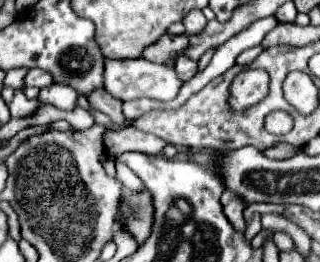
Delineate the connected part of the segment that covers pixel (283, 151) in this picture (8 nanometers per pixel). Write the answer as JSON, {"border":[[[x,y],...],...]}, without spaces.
{"border":[[[281,142],[263,151],[265,156],[274,159],[284,159],[292,157],[298,149],[288,143]]]}

